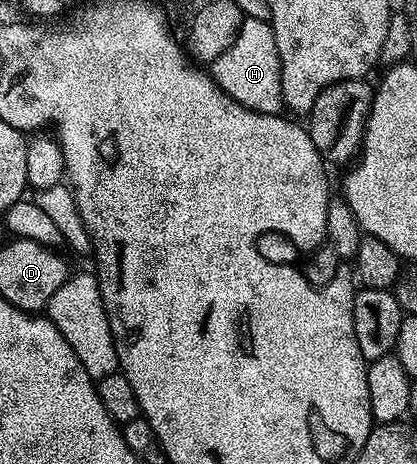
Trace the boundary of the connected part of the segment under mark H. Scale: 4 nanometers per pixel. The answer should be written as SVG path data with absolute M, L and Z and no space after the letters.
M243 18L236 41L216 57L212 74L214 84L240 105L265 115L277 115L283 110L282 62L276 49L274 31L267 20Z

